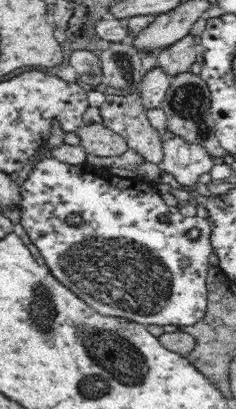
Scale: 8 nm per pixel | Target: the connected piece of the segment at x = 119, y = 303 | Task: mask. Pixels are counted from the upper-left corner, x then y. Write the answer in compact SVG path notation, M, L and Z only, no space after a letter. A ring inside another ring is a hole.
M44 157L32 168L28 178L21 186L21 219L26 234L28 234L31 243L36 245L40 254L44 257L45 264L48 265L50 272L64 286L68 287L80 300L83 300L90 309L96 310L97 313L104 314L104 317L121 317L143 325L156 324L166 326L174 324L180 328L182 326L194 326L196 322L200 322L204 318L207 309L207 274L210 268L210 254L213 248L210 242L210 223L207 219L196 216L184 216L177 206L167 206L151 182L142 180L142 178L118 177L110 173L103 167L94 167L84 162L77 165L69 165L60 162L60 159L54 157ZM70 214L78 214L82 217L82 222L78 226L68 224L66 217ZM158 216L167 216L169 223L162 223L158 220ZM192 228L198 228L201 235L197 239L188 239L186 233Z

